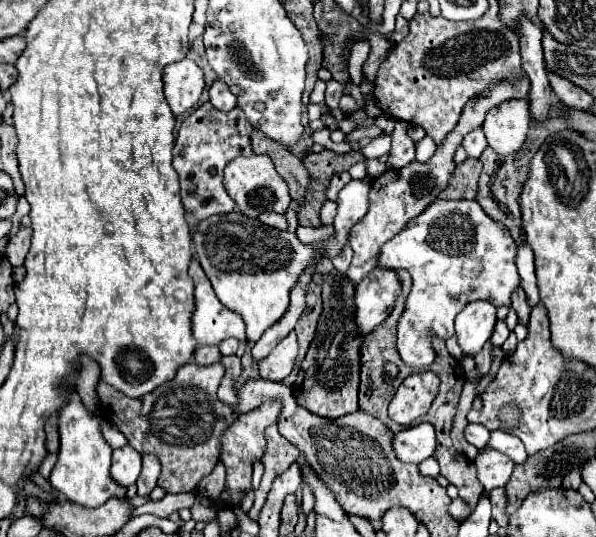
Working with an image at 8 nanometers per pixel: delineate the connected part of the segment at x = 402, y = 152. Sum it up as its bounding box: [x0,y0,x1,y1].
[386,122,416,170]

